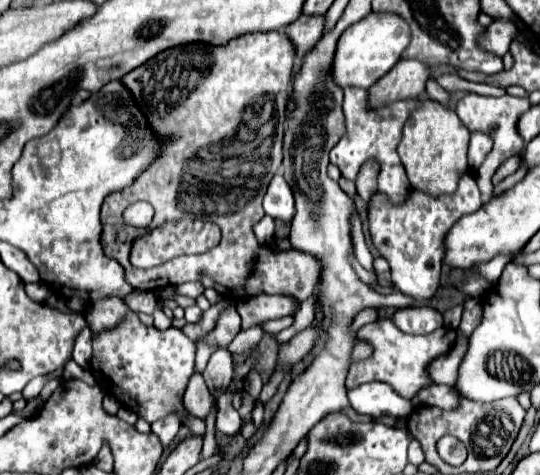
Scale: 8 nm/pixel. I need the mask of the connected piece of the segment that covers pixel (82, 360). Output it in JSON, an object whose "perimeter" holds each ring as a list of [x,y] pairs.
{"perimeter":[[[87,326],[78,335],[78,340],[76,340],[76,344],[74,344],[72,358],[74,358],[74,362],[76,362],[78,366],[88,368],[90,356],[92,356],[92,332]]]}

